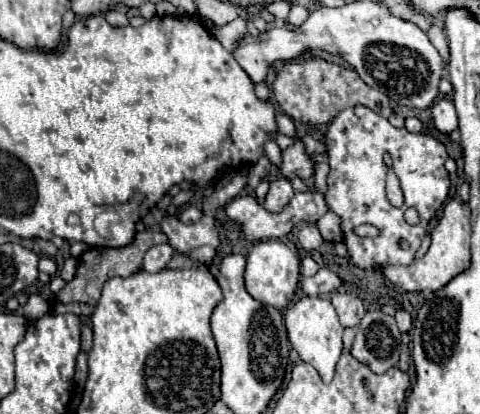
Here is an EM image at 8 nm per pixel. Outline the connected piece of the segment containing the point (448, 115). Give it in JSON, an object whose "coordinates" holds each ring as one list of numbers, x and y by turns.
{"coordinates":[[439,99,431,105,431,115,433,115,433,123,441,133,451,133,457,129,457,111,455,105,447,99]]}

